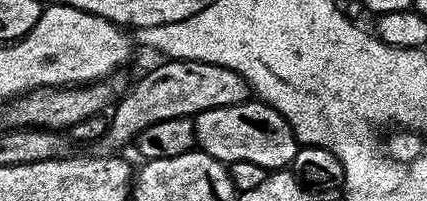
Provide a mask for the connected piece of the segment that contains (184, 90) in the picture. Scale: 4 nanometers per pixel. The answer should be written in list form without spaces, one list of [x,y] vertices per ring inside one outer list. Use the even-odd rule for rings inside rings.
[[[166,59],[161,63],[165,64],[151,69],[122,100],[120,97],[116,101],[112,109],[113,121],[108,121],[103,138],[95,145],[98,153],[113,154],[124,144],[132,145],[138,134],[152,124],[196,118],[203,110],[235,106],[250,99],[249,83],[235,70],[198,60]]]

